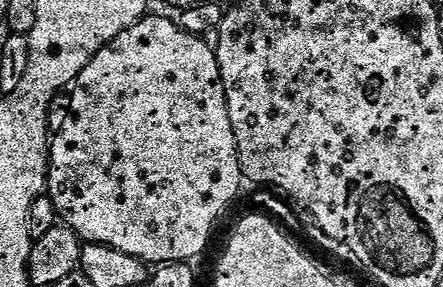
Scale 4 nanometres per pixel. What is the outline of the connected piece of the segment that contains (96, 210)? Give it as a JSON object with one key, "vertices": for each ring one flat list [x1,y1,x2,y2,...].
{"vertices":[[152,17,141,18,129,30,110,40,110,44,102,47,76,78,70,90,72,115,61,124,60,131,57,134,55,131,50,138,46,197,54,204,59,221,69,226,80,237,81,243,93,242,99,246,109,246,126,252,126,256,134,256,145,264,191,263,192,258,198,257,207,248,216,221,227,212,228,205,240,194,240,157,234,140,234,128,230,124,230,112,215,49,209,43,207,46,201,35,185,30,179,21]]}

